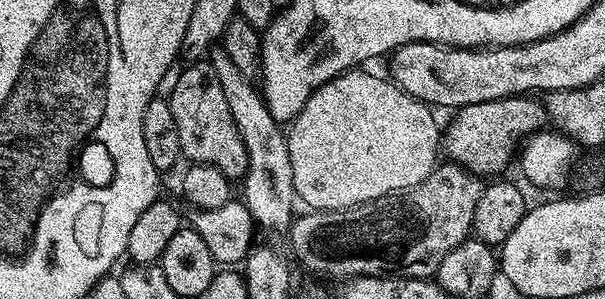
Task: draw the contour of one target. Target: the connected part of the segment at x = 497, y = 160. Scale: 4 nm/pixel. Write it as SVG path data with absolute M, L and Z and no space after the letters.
M536 96L499 98L482 104L461 106L455 111L452 123L442 134L442 150L451 161L457 162L471 174L500 176L508 165L513 165L522 143L528 135L549 125L544 103Z

